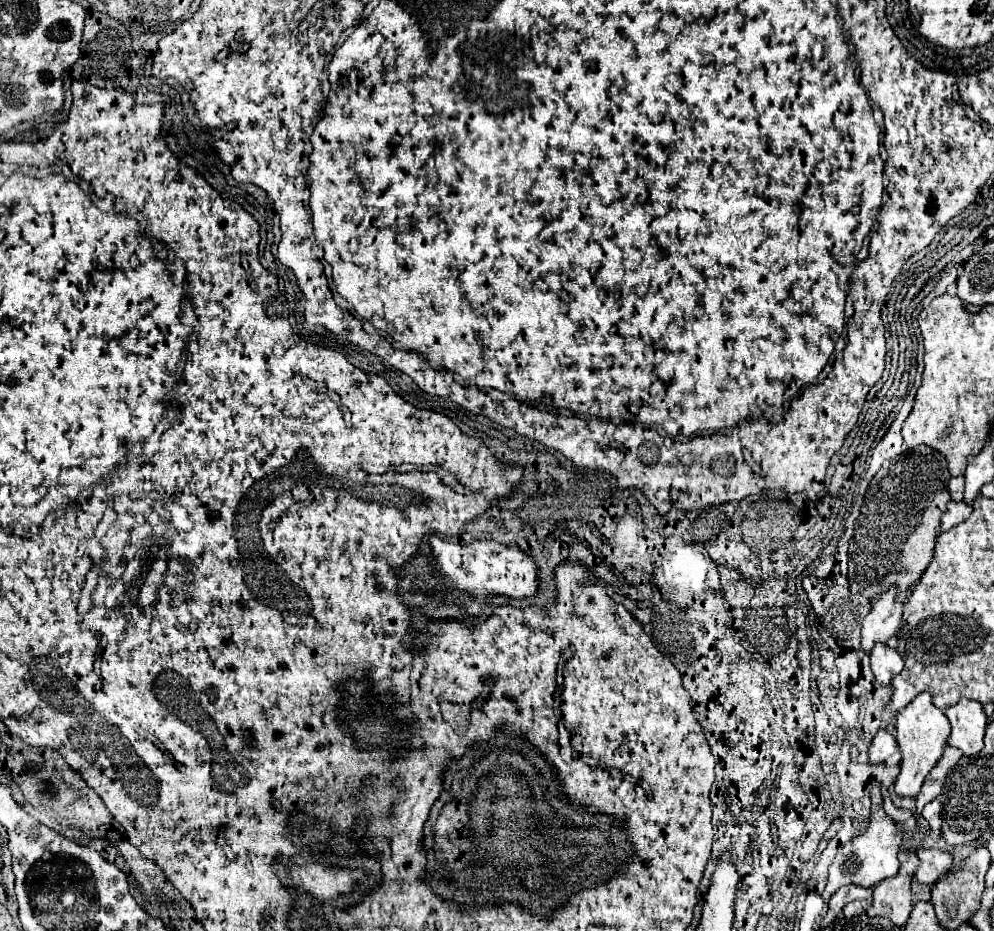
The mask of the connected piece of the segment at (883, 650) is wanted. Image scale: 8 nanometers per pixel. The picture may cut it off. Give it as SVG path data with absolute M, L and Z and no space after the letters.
M878 642L870 652L870 666L876 682L890 684L892 678L902 672L902 656L898 654L896 648Z

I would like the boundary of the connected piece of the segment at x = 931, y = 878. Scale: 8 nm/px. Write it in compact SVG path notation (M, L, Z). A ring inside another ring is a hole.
M916 850L922 864L918 868L918 874L914 874L914 878L918 878L918 882L922 884L934 884L942 874L948 874L950 870L954 870L956 862L952 858L950 852L944 852L944 850Z

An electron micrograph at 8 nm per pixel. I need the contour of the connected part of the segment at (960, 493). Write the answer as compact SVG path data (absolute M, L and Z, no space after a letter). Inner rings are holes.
M964 476L950 478L950 482L948 482L948 492L950 492L950 496L952 496L954 502L962 502L962 500L964 500Z

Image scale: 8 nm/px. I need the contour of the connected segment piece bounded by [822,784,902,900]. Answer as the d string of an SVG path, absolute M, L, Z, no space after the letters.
M880 784L872 788L872 812L870 812L870 824L864 834L854 838L842 848L842 854L838 854L830 866L828 884L822 892L824 900L830 900L830 896L846 884L860 884L860 886L876 886L878 882L894 876L898 872L898 852L902 846L902 830L900 826L884 812L880 796Z

